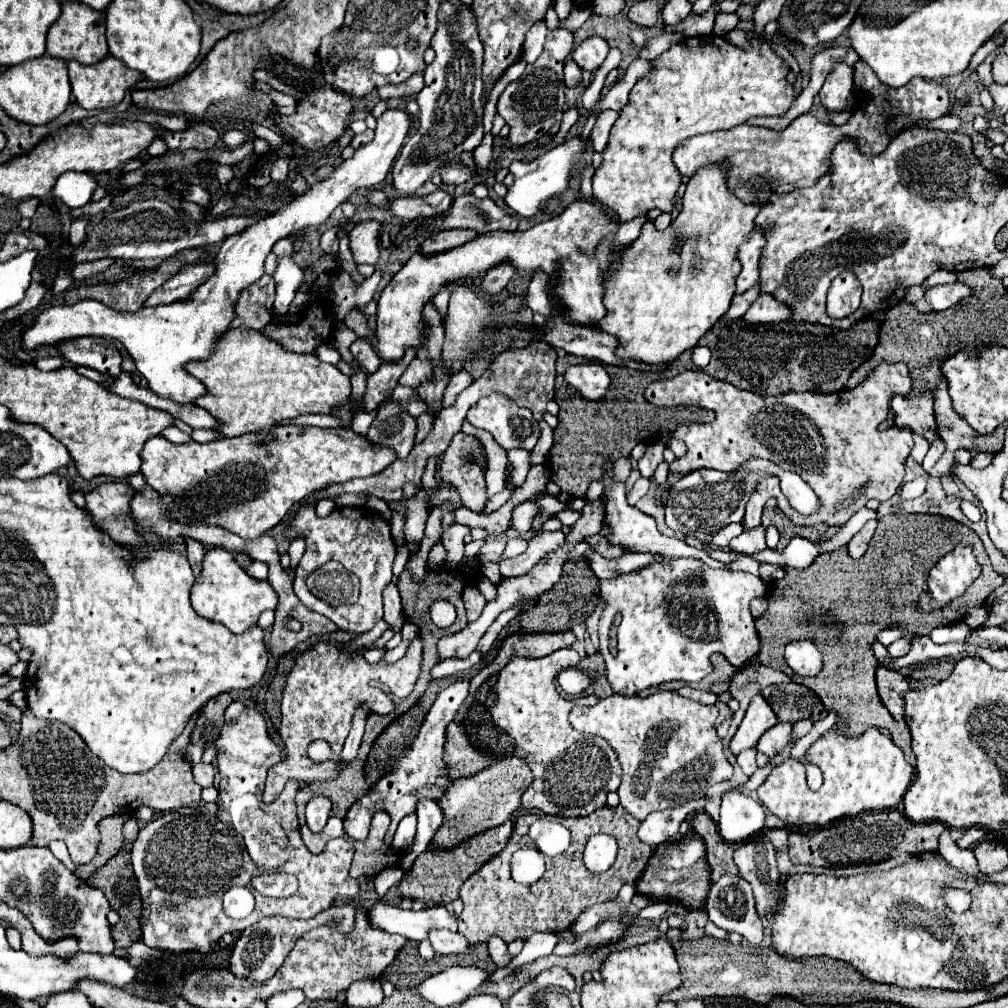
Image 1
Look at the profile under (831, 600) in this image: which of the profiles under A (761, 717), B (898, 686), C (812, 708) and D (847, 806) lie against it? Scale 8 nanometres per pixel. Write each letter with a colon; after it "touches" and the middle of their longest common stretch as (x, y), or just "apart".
A: apart
B: touches (881, 699)
C: touches (814, 691)
D: touches (884, 733)

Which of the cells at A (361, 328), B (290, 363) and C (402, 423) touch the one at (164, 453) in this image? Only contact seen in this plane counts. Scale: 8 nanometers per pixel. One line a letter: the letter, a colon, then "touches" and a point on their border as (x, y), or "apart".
A: apart
B: touches (243, 435)
C: touches (381, 445)

